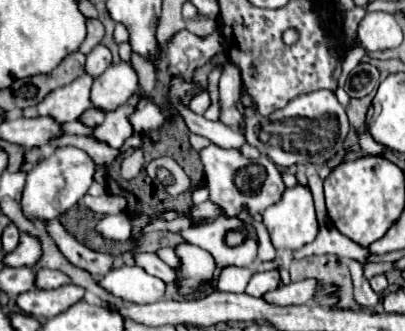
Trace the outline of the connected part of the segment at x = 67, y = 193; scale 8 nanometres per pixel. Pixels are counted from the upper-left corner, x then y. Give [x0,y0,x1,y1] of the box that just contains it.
[21,146,95,220]

